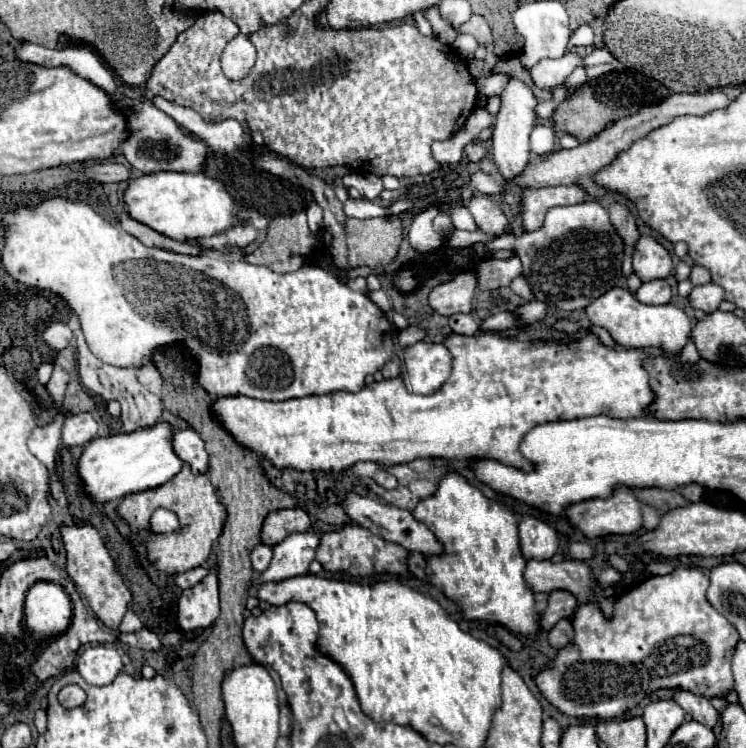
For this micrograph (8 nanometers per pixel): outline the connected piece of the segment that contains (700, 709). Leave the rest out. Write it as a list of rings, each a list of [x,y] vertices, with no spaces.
[[[672,689],[672,701],[676,701],[684,709],[684,713],[688,713],[694,721],[708,725],[710,729],[718,721],[718,711],[710,705],[708,699],[704,699],[700,695],[694,695],[686,689]]]

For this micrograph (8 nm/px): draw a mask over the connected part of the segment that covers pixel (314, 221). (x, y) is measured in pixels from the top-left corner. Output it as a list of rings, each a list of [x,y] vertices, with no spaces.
[[[312,201],[312,203],[308,205],[306,215],[308,215],[308,225],[310,225],[312,233],[316,233],[318,229],[322,229],[322,225],[320,225],[320,205],[318,205],[316,201]]]

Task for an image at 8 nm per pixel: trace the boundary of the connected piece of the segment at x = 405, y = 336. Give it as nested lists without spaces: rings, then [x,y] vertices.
[[[408,327],[408,329],[400,331],[400,335],[398,335],[400,345],[412,345],[412,343],[422,341],[422,339],[424,339],[424,331],[416,329],[416,327]]]

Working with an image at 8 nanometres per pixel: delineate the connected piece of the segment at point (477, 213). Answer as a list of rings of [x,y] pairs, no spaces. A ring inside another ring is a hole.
[[[480,195],[472,197],[466,203],[466,207],[474,215],[478,229],[482,229],[482,231],[498,231],[498,235],[508,229],[508,219],[506,219],[504,211],[500,209],[500,205],[490,201],[490,199],[484,199],[484,195],[482,197]]]

